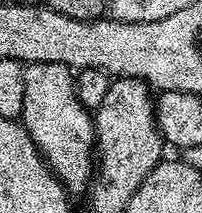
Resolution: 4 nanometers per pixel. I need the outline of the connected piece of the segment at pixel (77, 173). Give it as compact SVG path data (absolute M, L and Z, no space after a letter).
M30 63L25 67L25 88L23 89L23 109L21 110L20 122L24 123L27 133L35 141L35 145L41 154L45 156L45 164L48 165L49 170L53 172L56 179L65 187L66 192L74 193L73 191L84 192L88 188L95 170L95 144L97 141L97 132L95 130L95 119L92 114L79 101L77 96L77 84L75 82L75 75L70 68L63 63Z

